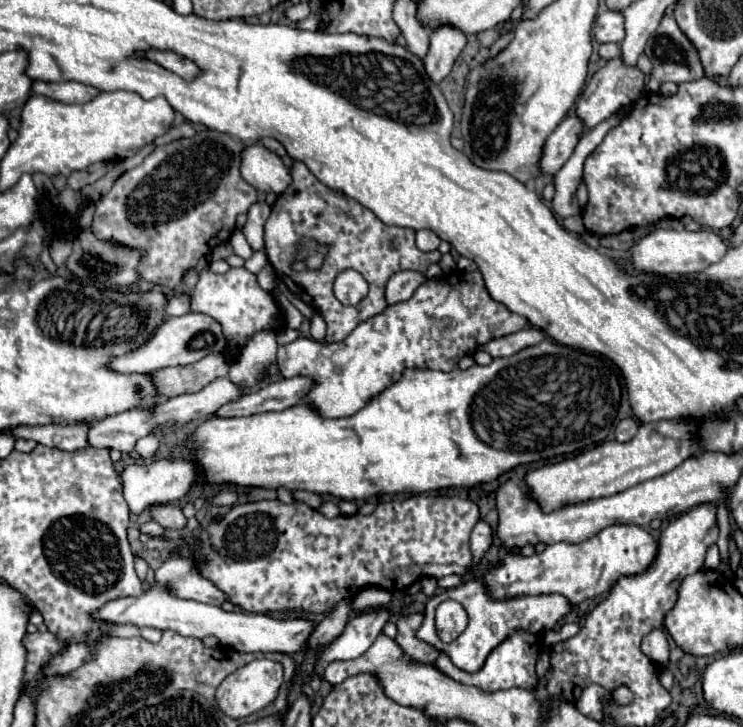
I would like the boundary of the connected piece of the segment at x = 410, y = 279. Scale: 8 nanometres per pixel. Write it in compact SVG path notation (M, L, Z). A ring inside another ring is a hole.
M397 271L387 281L387 303L395 305L401 301L409 301L415 289L425 283L425 275L419 271Z

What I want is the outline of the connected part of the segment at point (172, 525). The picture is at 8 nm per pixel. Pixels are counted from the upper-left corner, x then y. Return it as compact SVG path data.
M177 503L153 505L151 519L157 521L165 529L183 529L187 525L187 517L181 513L181 507Z

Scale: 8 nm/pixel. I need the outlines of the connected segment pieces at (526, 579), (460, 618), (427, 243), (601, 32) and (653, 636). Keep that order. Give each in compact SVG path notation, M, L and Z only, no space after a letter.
M611 525L577 545L553 543L547 545L543 553L531 557L509 553L499 567L487 573L485 583L491 589L493 597L561 593L571 601L571 605L577 605L589 597L609 593L621 577L647 571L653 565L657 551L659 551L657 539L643 527Z
M443 601L437 607L437 633L441 641L453 641L465 631L465 609L457 601Z
M429 229L417 231L417 247L421 251L437 251L439 243L441 243L441 239L433 231L429 231Z
M605 11L595 21L595 39L599 43L621 43L625 37L625 17L619 11Z
M653 629L647 633L641 641L641 651L655 663L665 665L669 659L669 647L667 647L667 637L661 629Z

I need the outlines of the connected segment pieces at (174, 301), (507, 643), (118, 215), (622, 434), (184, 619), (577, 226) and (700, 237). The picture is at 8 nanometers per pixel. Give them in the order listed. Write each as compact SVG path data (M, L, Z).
M179 293L179 295L173 295L169 299L169 307L167 307L167 315L185 315L185 313L191 313L191 297L189 293Z
M517 629L513 635L509 635L507 639L503 639L493 651L491 655L487 657L485 665L477 671L477 673L467 673L459 667L453 665L453 661L449 659L449 655L439 655L435 667L439 671L443 671L445 675L449 675L451 679L459 681L459 683L465 683L465 685L475 685L483 691L497 691L497 689L511 689L511 687L525 687L525 689L533 689L539 681L537 673L535 673L535 663L537 663L537 657L539 657L539 651L541 651L541 637L539 635L533 635L533 633L527 633L523 629Z
M201 129L191 139L177 139L163 147L157 147L141 165L125 171L111 191L95 203L93 233L99 241L111 241L135 251L141 251L137 273L143 281L163 287L165 291L175 289L187 269L195 267L201 257L207 257L221 241L225 243L235 231L235 219L241 211L249 211L257 203L257 191L243 181L239 173L239 153L245 147L233 135Z
M623 419L623 421L619 421L619 425L615 427L615 437L617 437L617 441L621 441L621 443L633 439L635 435L637 435L637 423L635 423L633 419Z
M153 585L139 597L121 597L109 601L95 613L95 619L113 623L113 625L137 625L137 627L155 627L155 629L171 629L185 637L209 637L215 635L221 645L227 645L241 653L305 653L309 651L309 637L315 631L315 623L305 617L285 617L275 619L267 613L247 613L247 611L223 611L215 605L193 603L187 599L177 599L171 593L161 591L159 585Z
M573 215L573 217L565 219L565 221L563 221L563 227L565 227L567 231L577 233L577 235L585 233L585 227L583 227L583 219L581 219L581 215Z
M656 229L643 239L639 239L631 249L631 265L643 273L657 273L657 275L687 275L703 271L707 265L717 263L725 255L727 247L719 235L713 231L699 229L697 231L675 231L675 229Z

